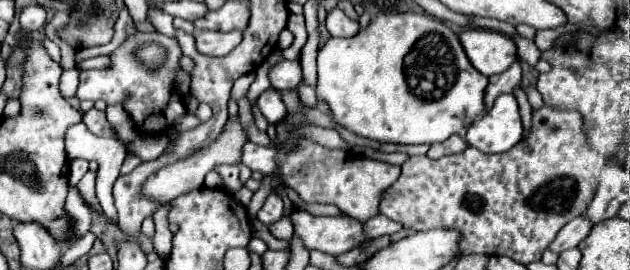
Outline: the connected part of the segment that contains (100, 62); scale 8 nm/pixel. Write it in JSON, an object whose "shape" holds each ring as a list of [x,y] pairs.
{"shape":[[[97,56],[77,63],[76,68],[80,70],[103,69],[110,67],[110,64],[111,61],[108,56]]]}

